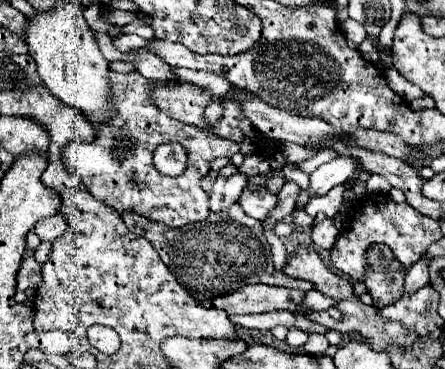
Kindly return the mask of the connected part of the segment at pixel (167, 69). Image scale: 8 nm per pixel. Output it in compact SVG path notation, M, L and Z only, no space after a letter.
M150 51L136 53L136 67L138 67L140 75L144 75L148 79L154 79L154 81L176 79L176 73L172 71L172 67L168 63L164 63L160 57L152 55Z

